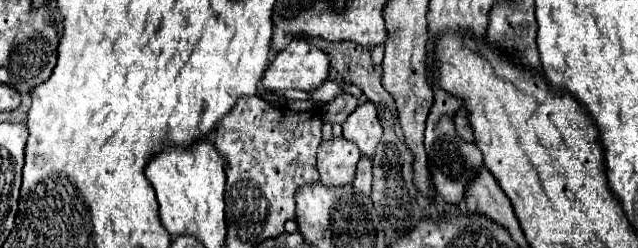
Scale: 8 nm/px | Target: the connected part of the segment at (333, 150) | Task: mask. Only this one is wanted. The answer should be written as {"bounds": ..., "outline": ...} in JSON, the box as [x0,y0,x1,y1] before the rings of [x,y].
{"bounds":[317,138,361,188],"outline":[[[345,138],[321,142],[317,152],[317,170],[321,174],[321,184],[329,188],[353,184],[359,160],[361,154],[357,146]]]}

